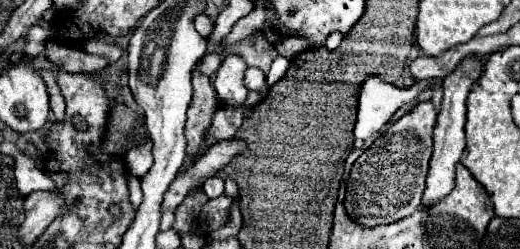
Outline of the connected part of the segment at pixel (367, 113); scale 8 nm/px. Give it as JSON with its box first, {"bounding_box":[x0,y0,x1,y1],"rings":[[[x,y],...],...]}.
{"bounding_box":[355,77,429,139],"rings":[[[367,77],[359,95],[355,137],[369,139],[375,135],[401,105],[415,101],[425,87],[429,87],[429,81],[417,81],[411,89],[399,89],[379,77]]]}

